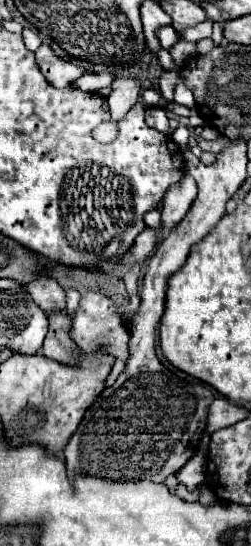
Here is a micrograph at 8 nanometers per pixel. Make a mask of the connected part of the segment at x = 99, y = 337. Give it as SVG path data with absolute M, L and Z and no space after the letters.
M90 291L90 293L86 293L86 295L82 295L82 301L80 301L80 307L78 307L78 311L72 315L72 339L76 341L76 345L84 351L84 353L88 353L88 355L92 355L92 353L96 353L96 351L104 351L104 353L108 353L108 355L112 355L114 359L128 359L128 339L130 339L130 335L128 335L128 325L126 325L126 321L122 319L122 313L120 313L120 309L116 307L116 303L110 299L110 297L106 297L106 295L102 295L102 293L94 293L94 291Z

